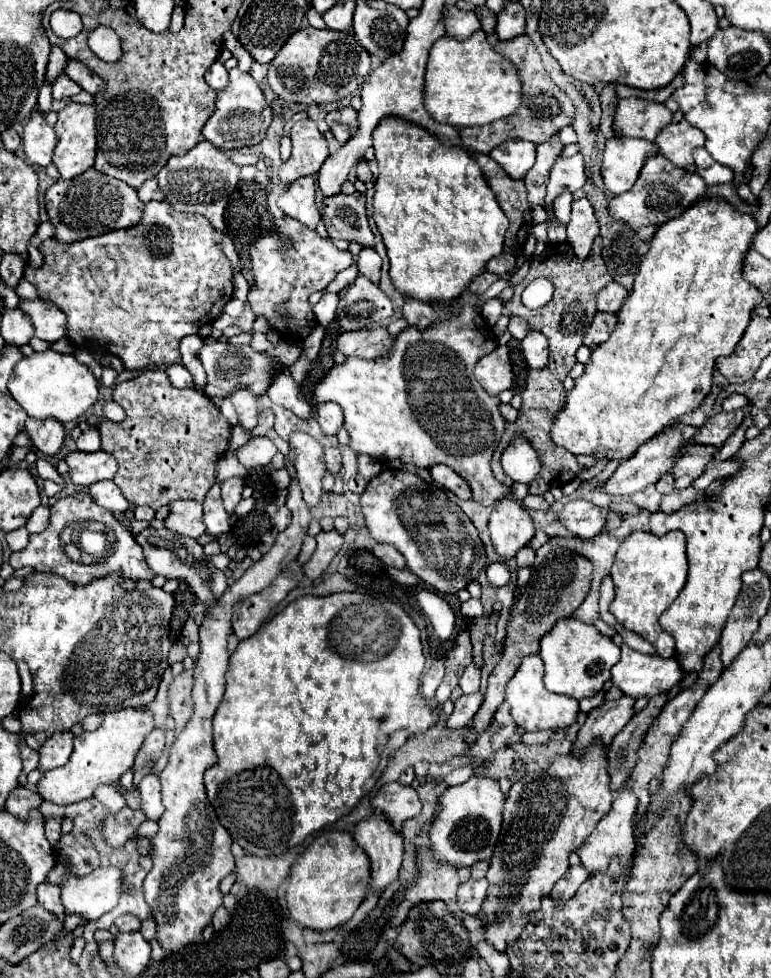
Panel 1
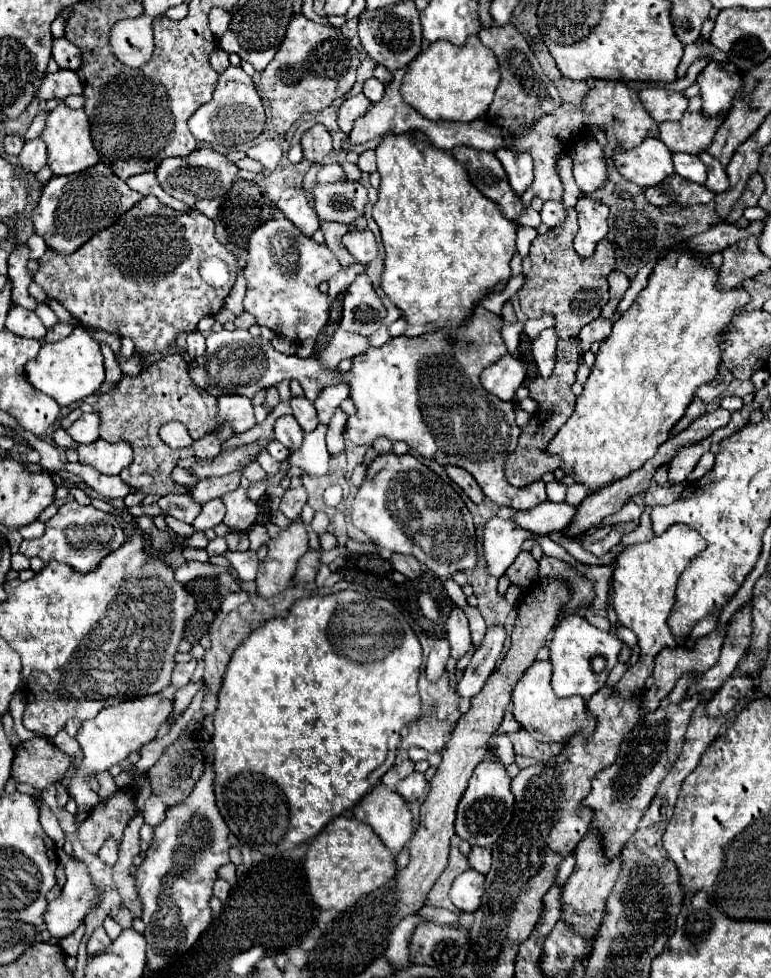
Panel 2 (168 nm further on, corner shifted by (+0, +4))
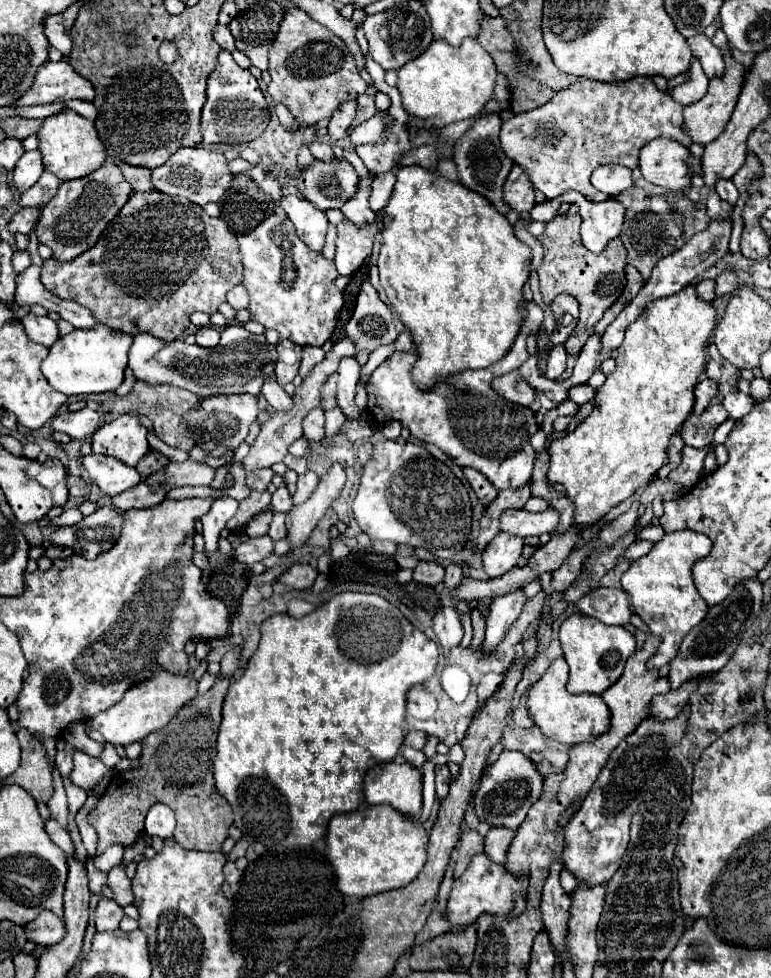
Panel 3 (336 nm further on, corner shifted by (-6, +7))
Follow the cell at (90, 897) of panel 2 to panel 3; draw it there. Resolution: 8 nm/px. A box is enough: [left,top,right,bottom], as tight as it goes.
[24,912,64,946]

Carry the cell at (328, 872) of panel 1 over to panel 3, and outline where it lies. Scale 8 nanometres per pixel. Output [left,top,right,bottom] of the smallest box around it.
[326,806,428,896]

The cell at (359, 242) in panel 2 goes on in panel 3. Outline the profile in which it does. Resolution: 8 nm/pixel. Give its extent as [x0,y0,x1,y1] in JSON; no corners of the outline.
[340,176,376,224]

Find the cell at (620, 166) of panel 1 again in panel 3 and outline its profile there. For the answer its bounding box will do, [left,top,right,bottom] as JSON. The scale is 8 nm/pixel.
[640,138,702,192]

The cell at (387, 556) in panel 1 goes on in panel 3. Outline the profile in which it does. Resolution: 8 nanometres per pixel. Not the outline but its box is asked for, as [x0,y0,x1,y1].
[414,560,444,586]

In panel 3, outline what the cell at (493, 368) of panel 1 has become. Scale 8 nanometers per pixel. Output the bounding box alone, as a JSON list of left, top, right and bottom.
[492,370,536,406]

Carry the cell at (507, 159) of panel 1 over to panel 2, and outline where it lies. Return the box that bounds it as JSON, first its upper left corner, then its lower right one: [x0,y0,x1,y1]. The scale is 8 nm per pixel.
[494,145,532,193]

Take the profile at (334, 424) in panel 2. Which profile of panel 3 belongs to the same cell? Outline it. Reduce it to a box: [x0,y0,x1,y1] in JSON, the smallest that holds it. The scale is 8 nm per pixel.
[336,356,360,420]

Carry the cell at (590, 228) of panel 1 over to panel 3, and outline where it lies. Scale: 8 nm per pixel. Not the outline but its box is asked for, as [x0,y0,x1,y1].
[558,190,624,252]

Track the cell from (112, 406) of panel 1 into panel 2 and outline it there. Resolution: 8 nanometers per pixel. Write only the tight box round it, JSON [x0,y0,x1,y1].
[68,413,100,443]

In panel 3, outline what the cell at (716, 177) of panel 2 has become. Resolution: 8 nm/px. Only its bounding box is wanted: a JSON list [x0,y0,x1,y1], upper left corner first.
[716,180,738,206]

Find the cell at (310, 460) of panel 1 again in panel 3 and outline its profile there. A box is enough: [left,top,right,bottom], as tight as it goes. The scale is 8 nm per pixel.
[262,380,292,410]

